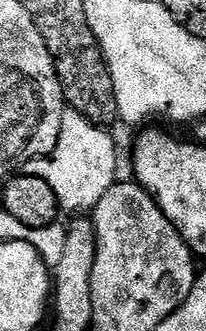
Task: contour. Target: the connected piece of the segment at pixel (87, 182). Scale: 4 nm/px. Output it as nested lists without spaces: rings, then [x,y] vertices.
[[[66,109],[62,113],[62,129],[58,137],[58,145],[51,155],[39,159],[31,159],[23,164],[25,175],[37,175],[54,189],[60,202],[61,212],[88,213],[106,197],[106,193],[118,182],[116,175],[116,143],[107,135],[105,128],[99,123],[91,123],[82,113]]]

